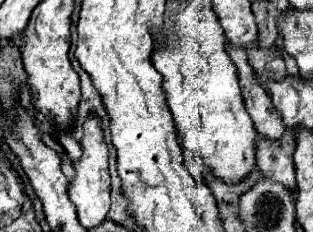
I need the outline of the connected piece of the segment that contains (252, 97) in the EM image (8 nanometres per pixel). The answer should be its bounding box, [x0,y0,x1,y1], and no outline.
[227,44,285,140]

